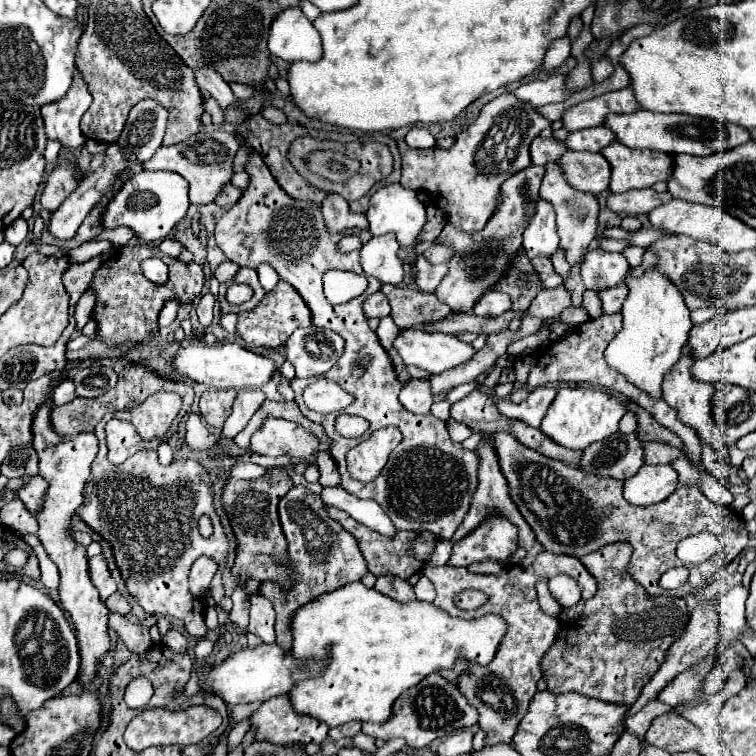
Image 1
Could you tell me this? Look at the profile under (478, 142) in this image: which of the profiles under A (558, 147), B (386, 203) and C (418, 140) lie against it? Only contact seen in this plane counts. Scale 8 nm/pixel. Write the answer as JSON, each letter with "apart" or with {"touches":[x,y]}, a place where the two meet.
{"A":{"touches":[529,149]},"B":{"touches":[407,188]},"C":{"touches":[415,147]}}

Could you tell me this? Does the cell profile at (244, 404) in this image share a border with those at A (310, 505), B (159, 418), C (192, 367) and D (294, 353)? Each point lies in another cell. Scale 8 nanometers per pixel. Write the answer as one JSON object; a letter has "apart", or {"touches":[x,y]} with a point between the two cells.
{"A":"apart","B":"apart","C":{"touches":[249,388]},"D":"apart"}

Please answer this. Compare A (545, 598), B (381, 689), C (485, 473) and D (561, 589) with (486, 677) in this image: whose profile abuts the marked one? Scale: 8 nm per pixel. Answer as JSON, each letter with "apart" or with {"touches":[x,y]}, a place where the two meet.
{"A":{"touches":[538,598]},"B":{"touches":[474,618]},"C":{"touches":[532,562]},"D":{"touches":[572,577]}}

